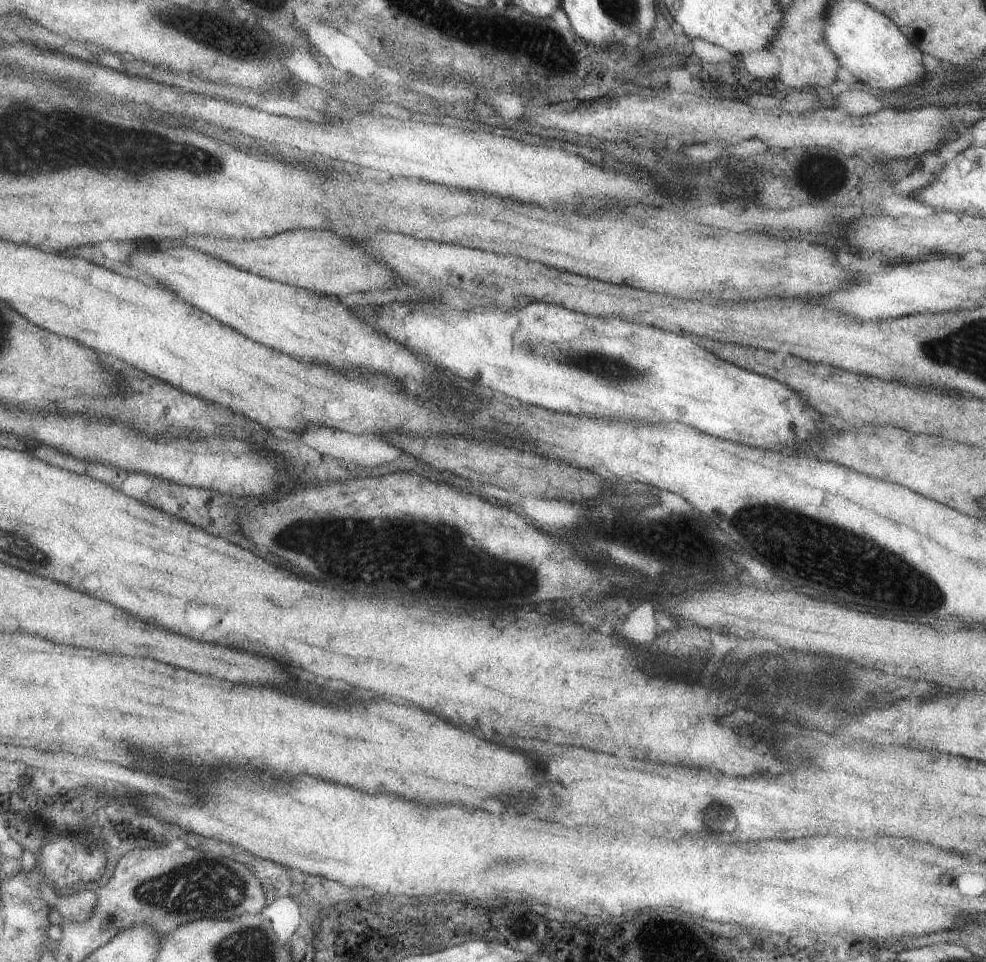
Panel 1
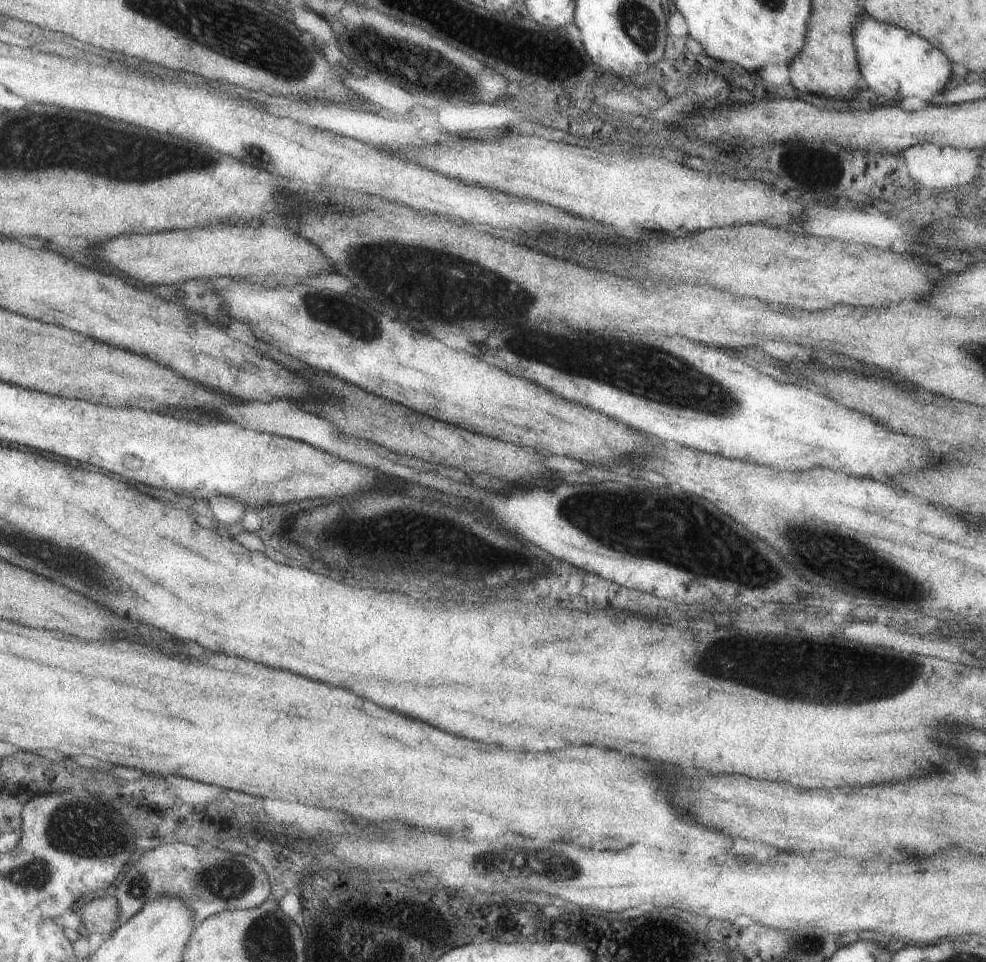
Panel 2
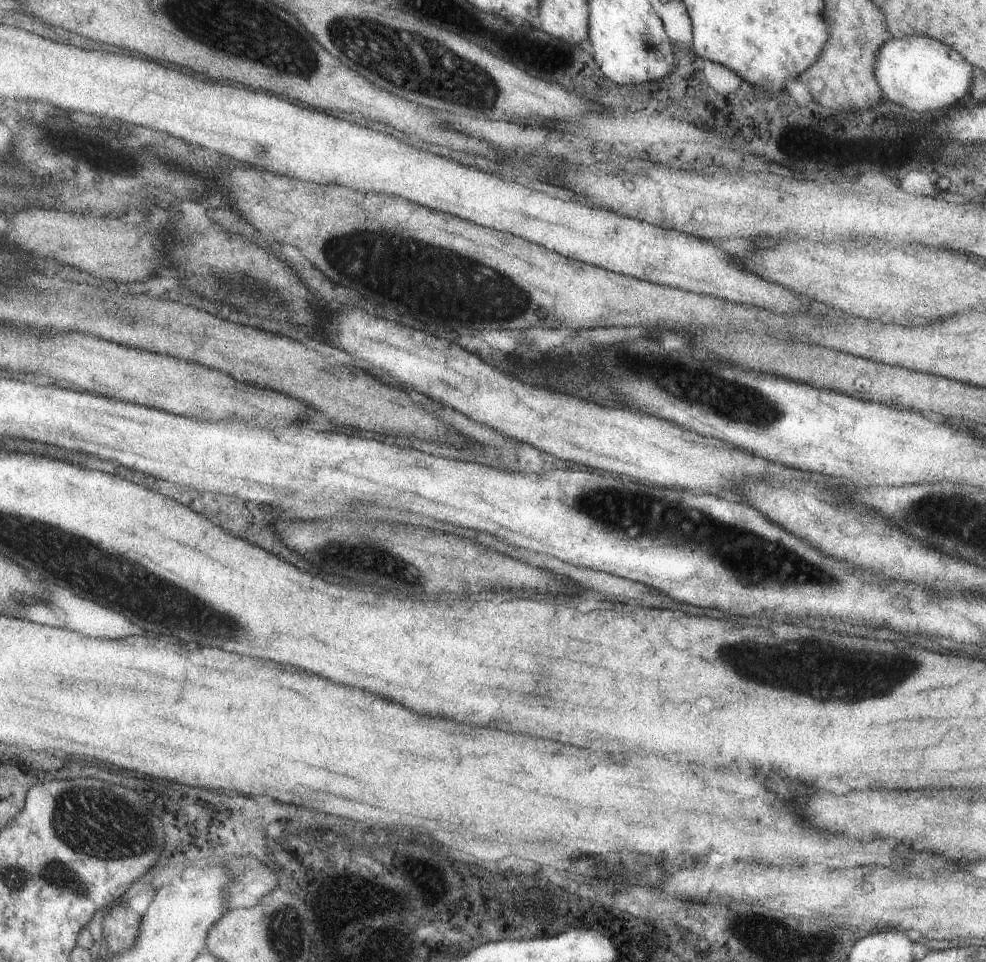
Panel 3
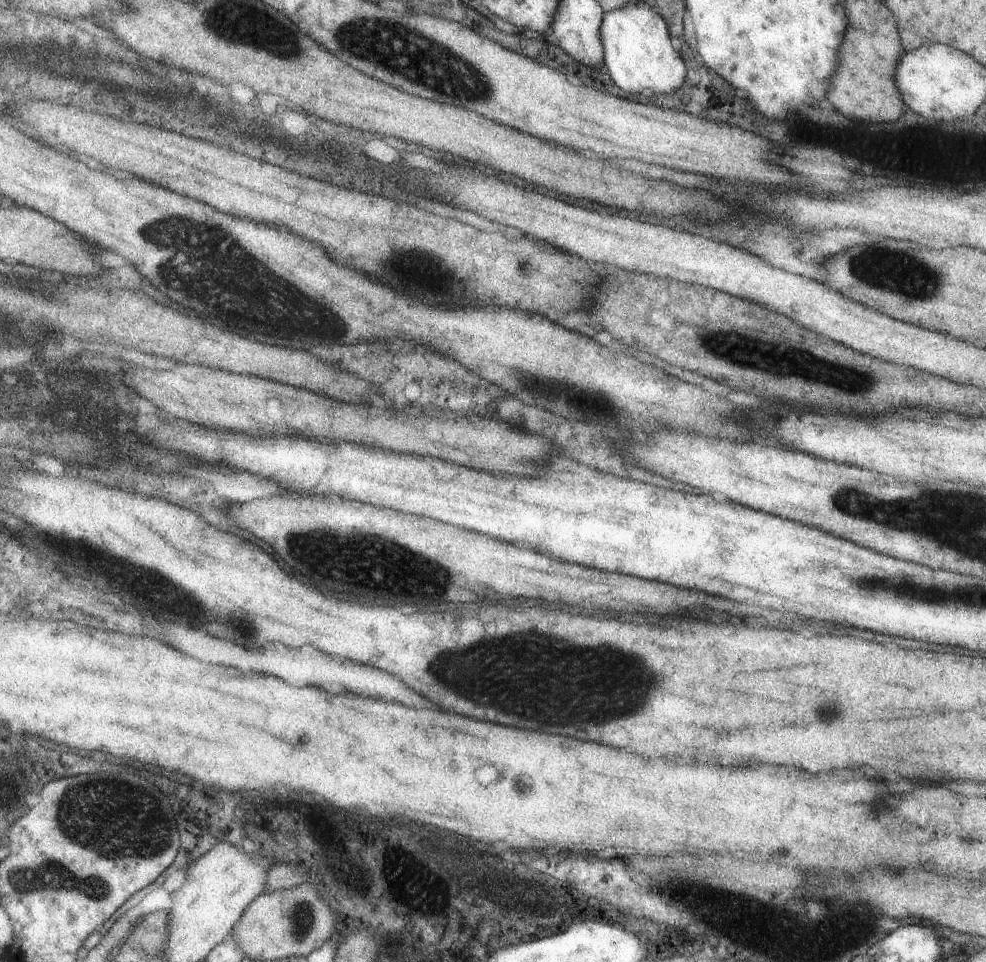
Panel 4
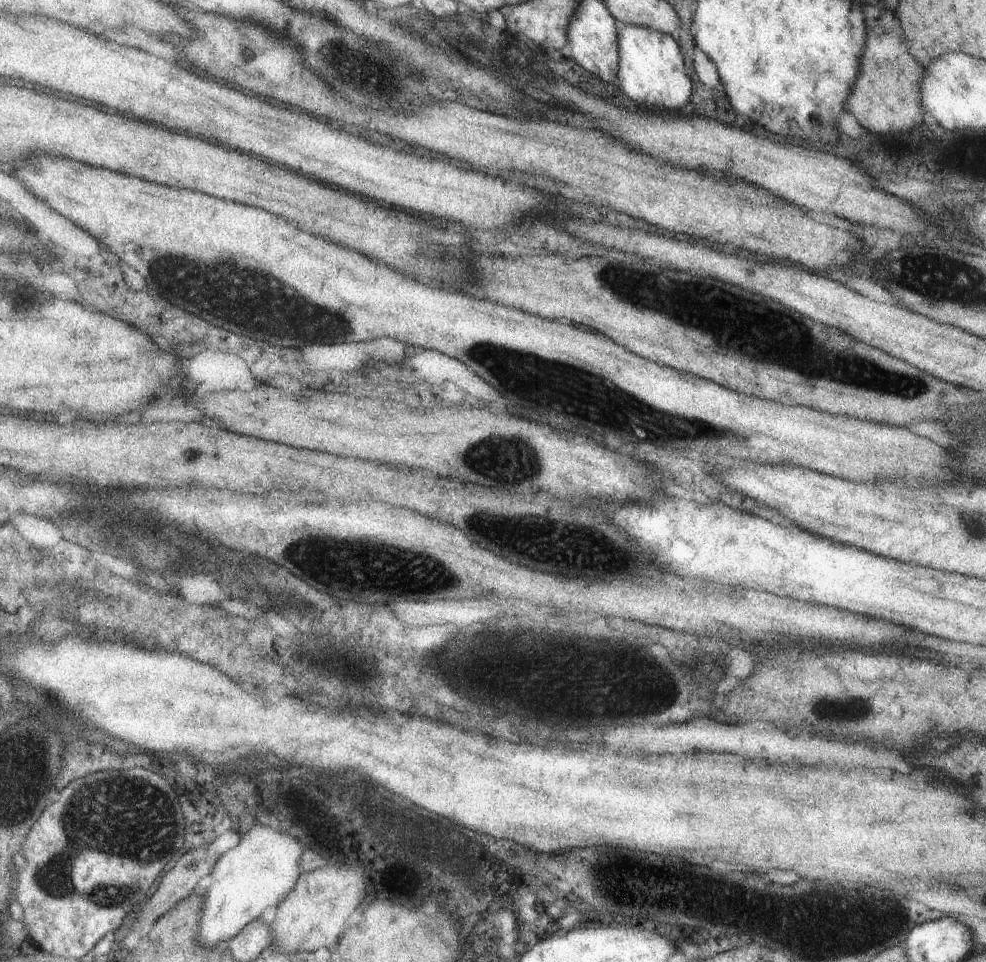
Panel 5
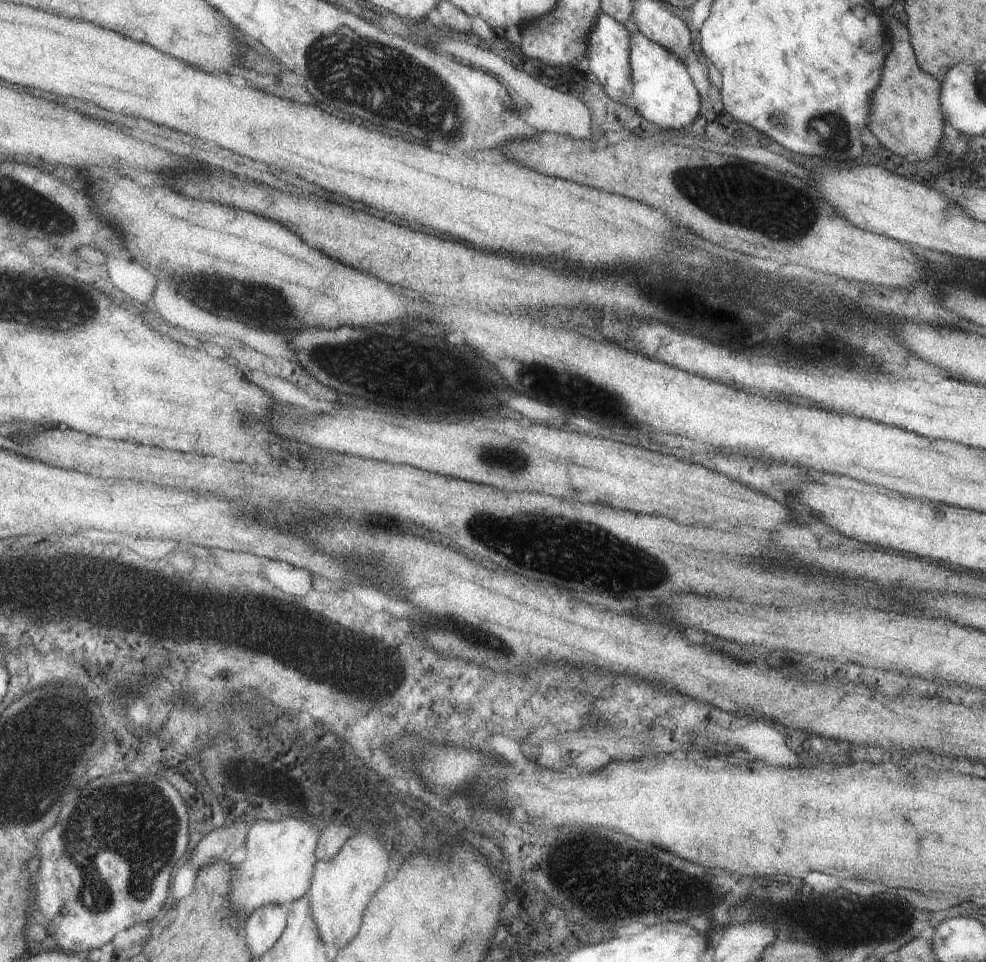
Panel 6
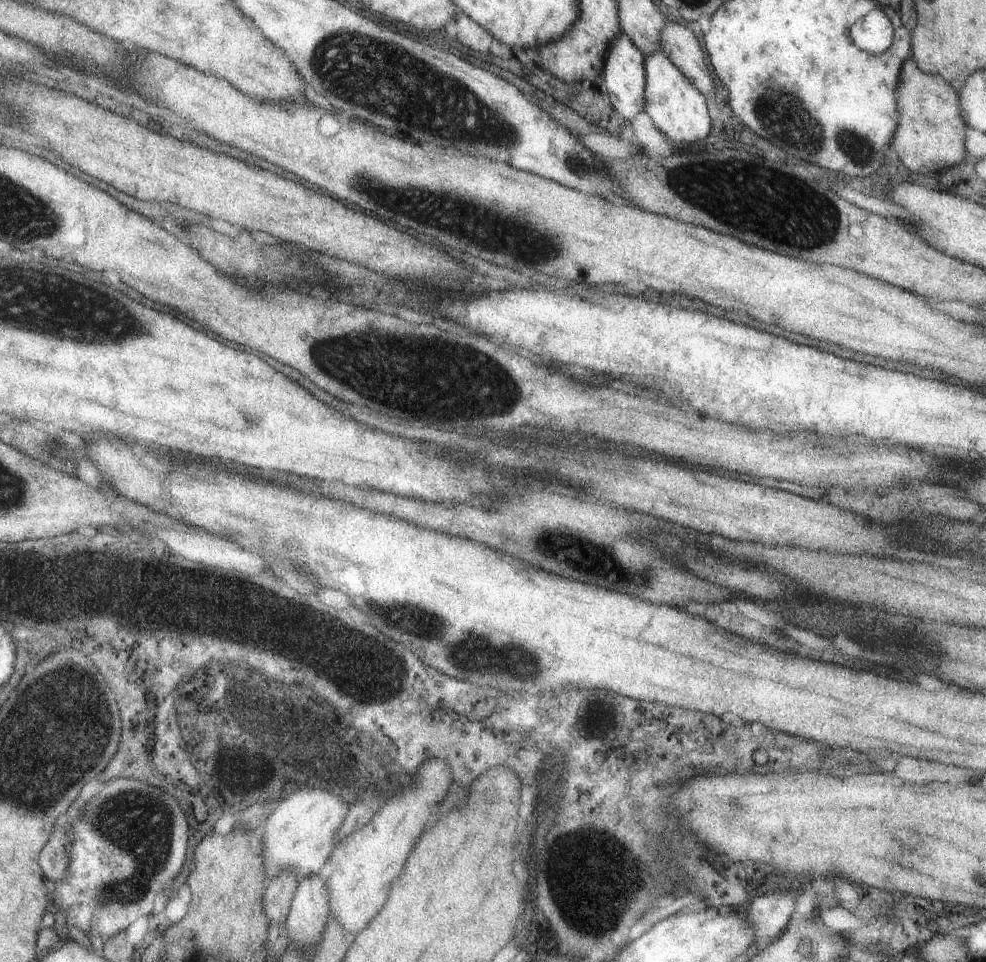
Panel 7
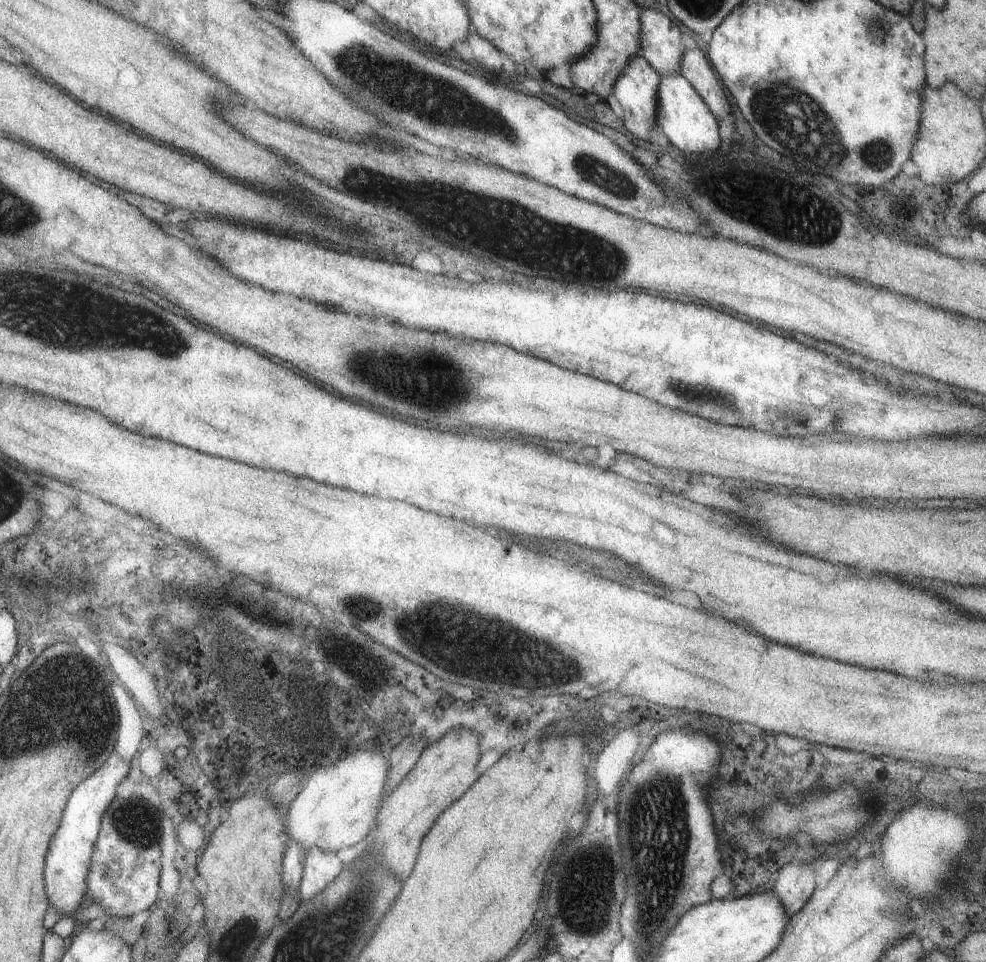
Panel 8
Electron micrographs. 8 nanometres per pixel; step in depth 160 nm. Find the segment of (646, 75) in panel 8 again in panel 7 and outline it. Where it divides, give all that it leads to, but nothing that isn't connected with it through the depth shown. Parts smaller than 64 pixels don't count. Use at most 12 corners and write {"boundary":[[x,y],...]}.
{"boundary":[[621,30],[599,88],[630,123],[644,110],[641,51]]}

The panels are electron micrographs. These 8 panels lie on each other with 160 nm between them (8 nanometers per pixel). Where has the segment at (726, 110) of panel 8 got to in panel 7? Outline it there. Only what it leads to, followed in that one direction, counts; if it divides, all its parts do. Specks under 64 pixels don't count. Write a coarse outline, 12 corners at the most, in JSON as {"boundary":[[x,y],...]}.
{"boundary":[[667,21],[661,52],[701,94],[715,84],[697,38]]}

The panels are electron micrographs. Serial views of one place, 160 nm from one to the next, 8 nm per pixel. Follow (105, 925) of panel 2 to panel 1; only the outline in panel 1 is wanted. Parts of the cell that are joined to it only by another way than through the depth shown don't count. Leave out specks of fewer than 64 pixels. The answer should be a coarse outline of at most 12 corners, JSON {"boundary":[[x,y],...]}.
{"boundary":[[98,891],[58,895],[54,908],[67,922],[87,922]]}

